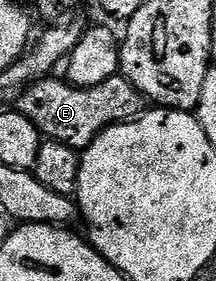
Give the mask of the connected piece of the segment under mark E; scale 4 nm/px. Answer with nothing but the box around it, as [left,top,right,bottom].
[17,75,145,151]

